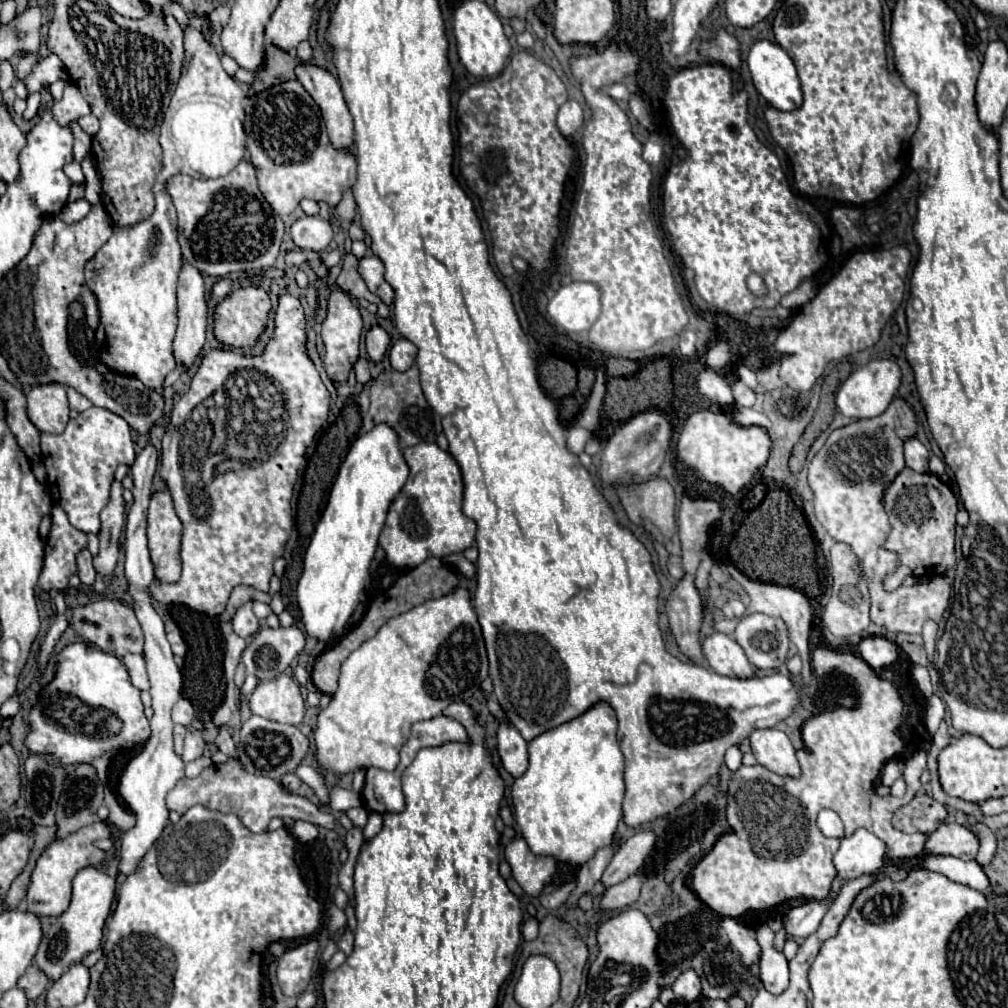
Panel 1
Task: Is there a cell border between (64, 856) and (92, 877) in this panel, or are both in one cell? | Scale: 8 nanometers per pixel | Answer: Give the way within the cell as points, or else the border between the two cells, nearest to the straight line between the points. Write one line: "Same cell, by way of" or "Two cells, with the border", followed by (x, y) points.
Two cells, with the border (53, 919), (63, 914), (70, 906), (72, 883), (75, 876), (83, 868), (88, 868), (89, 866), (104, 868)

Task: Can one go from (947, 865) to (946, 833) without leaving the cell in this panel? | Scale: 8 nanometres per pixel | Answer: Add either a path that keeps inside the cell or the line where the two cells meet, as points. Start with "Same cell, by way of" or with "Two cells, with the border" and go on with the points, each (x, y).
Two cells, with the border (919, 860), (922, 860), (926, 855), (955, 856), (955, 858), (960, 858), (961, 860), (966, 861), (976, 860)

